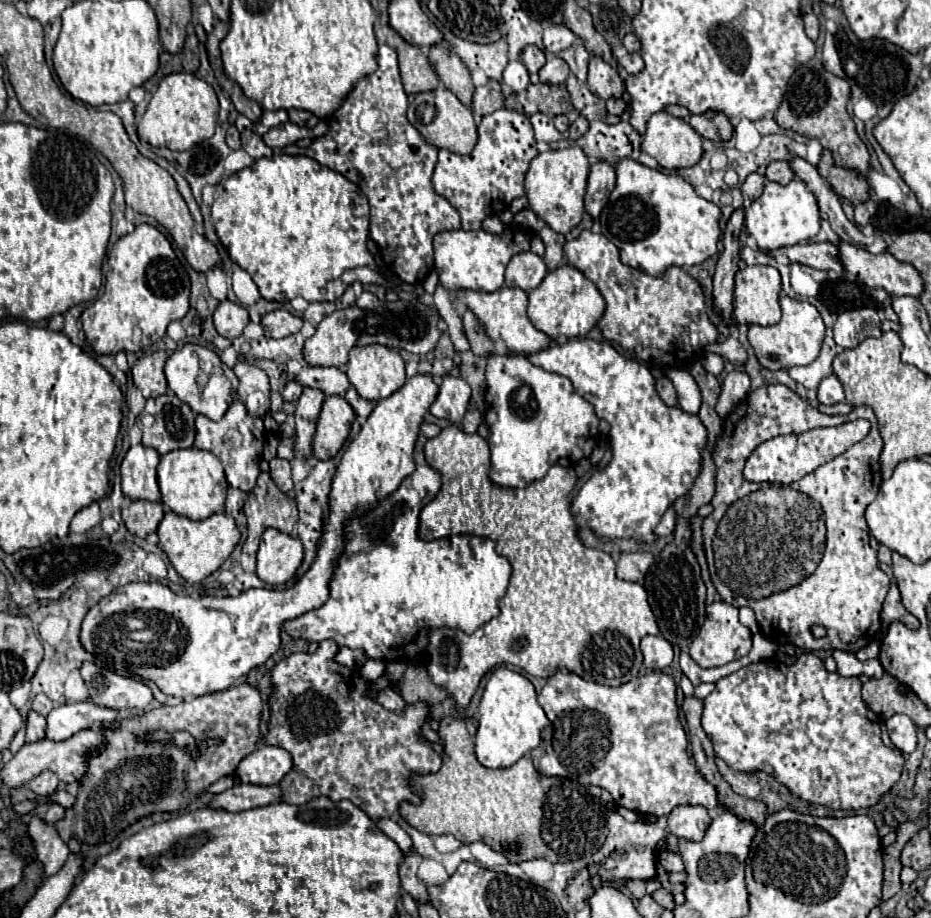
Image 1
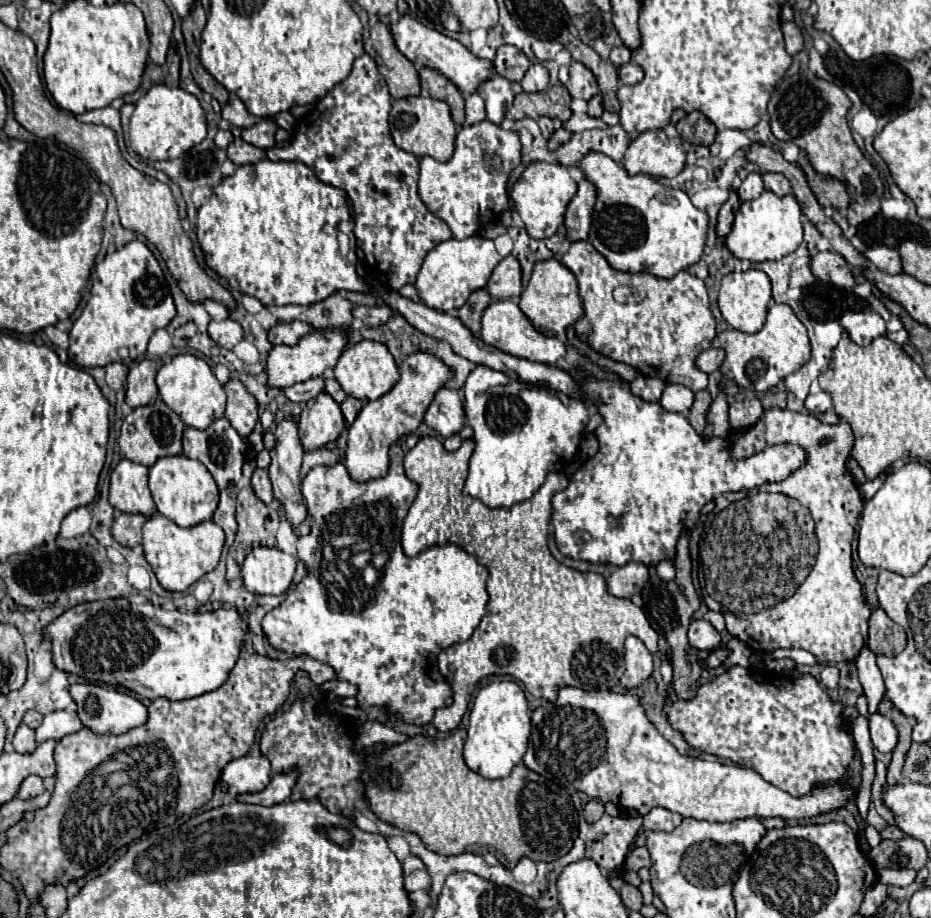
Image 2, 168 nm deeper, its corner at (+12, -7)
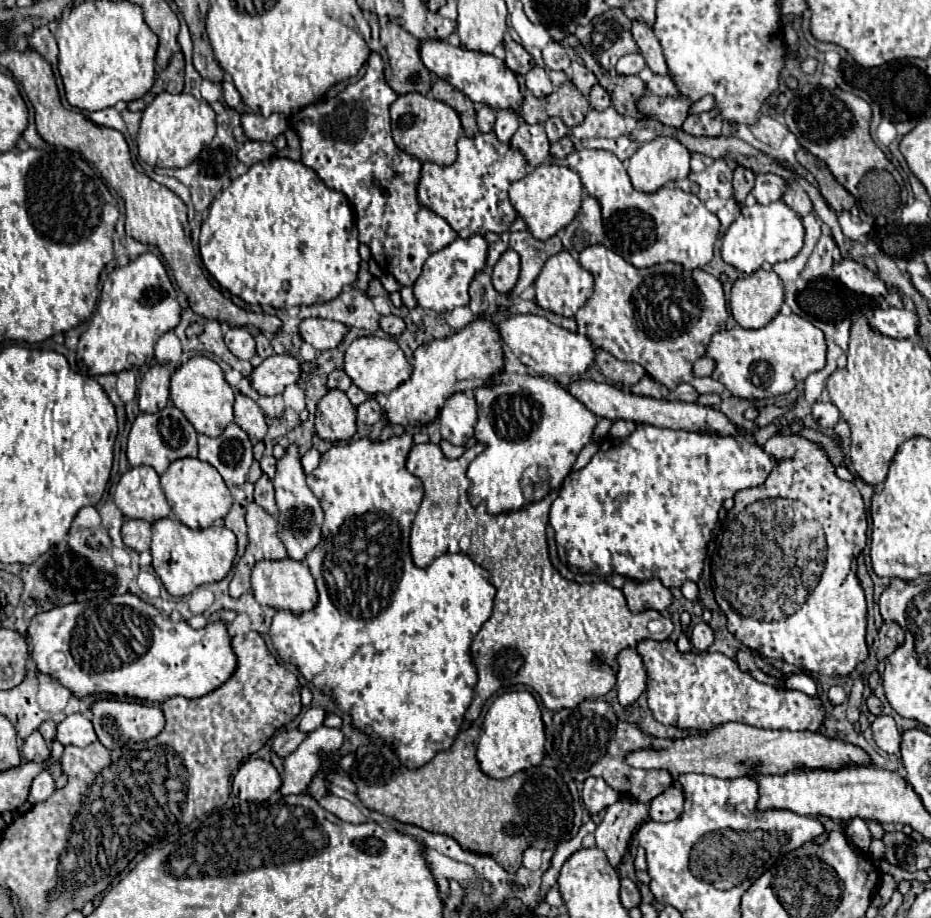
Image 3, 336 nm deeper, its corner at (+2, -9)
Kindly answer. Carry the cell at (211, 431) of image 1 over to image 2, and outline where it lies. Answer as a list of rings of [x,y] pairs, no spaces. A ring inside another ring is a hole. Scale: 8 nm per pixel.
[[[225,417],[213,421],[207,429],[199,431],[199,429],[193,429],[193,427],[187,427],[183,431],[183,455],[189,457],[189,459],[199,459],[207,469],[209,473],[213,475],[213,479],[217,481],[217,487],[219,489],[227,489],[227,487],[233,487],[239,483],[241,479],[241,467],[245,463],[245,455],[247,455],[247,439],[241,437]],[[221,445],[221,447],[219,447]],[[219,453],[221,453],[221,459],[219,459]]]

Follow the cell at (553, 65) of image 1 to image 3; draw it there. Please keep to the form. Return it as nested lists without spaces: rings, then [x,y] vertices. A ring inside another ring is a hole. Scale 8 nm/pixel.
[[[533,67],[527,75],[525,75],[525,87],[535,95],[535,97],[547,97],[553,91],[553,85],[545,73],[545,69],[541,67]]]

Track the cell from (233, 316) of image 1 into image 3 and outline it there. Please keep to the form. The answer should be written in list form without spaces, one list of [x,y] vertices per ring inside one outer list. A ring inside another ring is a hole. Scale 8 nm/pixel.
[[[245,327],[229,329],[225,333],[225,343],[227,343],[229,351],[235,357],[239,357],[239,359],[249,361],[255,355],[255,339],[253,339],[253,335]]]

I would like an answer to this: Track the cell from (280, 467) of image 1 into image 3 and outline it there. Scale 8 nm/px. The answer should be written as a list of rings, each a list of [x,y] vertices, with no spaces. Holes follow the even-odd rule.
[[[261,475],[259,481],[255,483],[255,503],[265,509],[269,515],[277,515],[277,507],[275,507],[275,489],[273,483],[267,475]]]

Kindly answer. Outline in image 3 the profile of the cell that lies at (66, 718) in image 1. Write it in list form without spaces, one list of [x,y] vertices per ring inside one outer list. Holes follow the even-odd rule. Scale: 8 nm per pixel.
[[[81,713],[67,715],[59,727],[57,727],[57,741],[63,745],[75,745],[75,747],[87,747],[97,739],[93,725],[87,717]]]

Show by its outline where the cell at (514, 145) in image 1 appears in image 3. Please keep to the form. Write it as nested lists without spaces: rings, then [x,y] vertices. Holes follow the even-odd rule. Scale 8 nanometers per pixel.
[[[475,133],[475,137],[461,137],[457,141],[457,159],[453,165],[421,165],[417,201],[435,215],[443,217],[463,239],[485,235],[487,231],[501,235],[509,231],[517,219],[517,211],[509,203],[507,191],[511,183],[523,179],[523,175],[527,175],[527,163],[519,151],[513,151],[511,145],[499,143],[495,133]]]

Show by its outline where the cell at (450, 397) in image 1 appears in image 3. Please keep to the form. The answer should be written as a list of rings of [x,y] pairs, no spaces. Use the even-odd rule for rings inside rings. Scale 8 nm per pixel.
[[[455,393],[439,413],[441,437],[451,445],[465,445],[477,423],[477,403],[471,393]]]

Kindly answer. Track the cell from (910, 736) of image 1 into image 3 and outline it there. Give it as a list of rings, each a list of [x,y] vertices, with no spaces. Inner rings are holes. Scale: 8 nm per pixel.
[[[877,715],[877,719],[871,723],[873,739],[879,749],[887,751],[889,755],[899,753],[901,745],[901,731],[895,725],[895,719],[889,715]]]

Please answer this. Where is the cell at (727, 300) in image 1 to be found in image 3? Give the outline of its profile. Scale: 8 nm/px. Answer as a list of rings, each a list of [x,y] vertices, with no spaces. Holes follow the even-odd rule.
[[[737,167],[733,171],[733,189],[735,189],[735,199],[737,203],[745,203],[751,187],[755,181],[755,173],[747,167]]]

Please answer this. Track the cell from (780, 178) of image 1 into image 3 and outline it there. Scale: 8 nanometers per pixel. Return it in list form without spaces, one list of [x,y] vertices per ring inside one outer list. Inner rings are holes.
[[[791,185],[791,187],[789,187],[789,191],[783,195],[783,201],[785,201],[795,213],[799,213],[801,217],[805,217],[805,215],[809,215],[809,213],[813,211],[813,205],[811,205],[811,201],[809,201],[809,195],[807,195],[801,187],[797,187],[797,185]]]

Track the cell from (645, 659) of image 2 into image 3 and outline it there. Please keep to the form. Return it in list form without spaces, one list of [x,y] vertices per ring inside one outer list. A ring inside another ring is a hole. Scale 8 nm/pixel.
[[[623,649],[617,657],[617,699],[623,707],[637,701],[637,697],[645,691],[647,673],[643,671],[643,661],[635,649]]]

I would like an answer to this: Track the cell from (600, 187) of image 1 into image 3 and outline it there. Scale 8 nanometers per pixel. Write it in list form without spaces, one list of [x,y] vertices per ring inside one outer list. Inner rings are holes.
[[[589,195],[581,203],[581,211],[577,217],[565,227],[563,231],[563,245],[571,251],[583,251],[589,245],[599,243],[603,235],[603,223],[601,223],[601,211],[597,199],[591,199]]]

